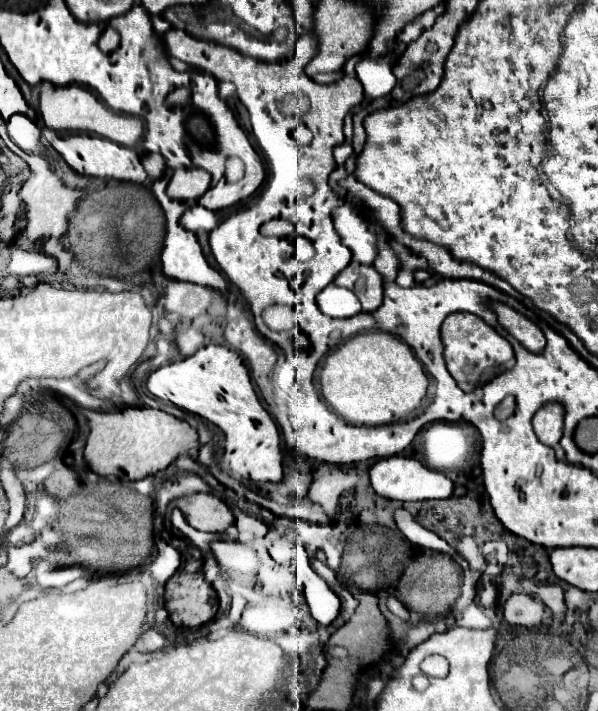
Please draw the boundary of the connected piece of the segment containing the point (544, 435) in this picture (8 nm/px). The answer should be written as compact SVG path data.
M550 402L534 414L532 426L534 426L538 440L542 444L554 448L554 446L558 446L558 442L563 436L563 421L564 408L560 408L560 404L556 404L556 402Z

